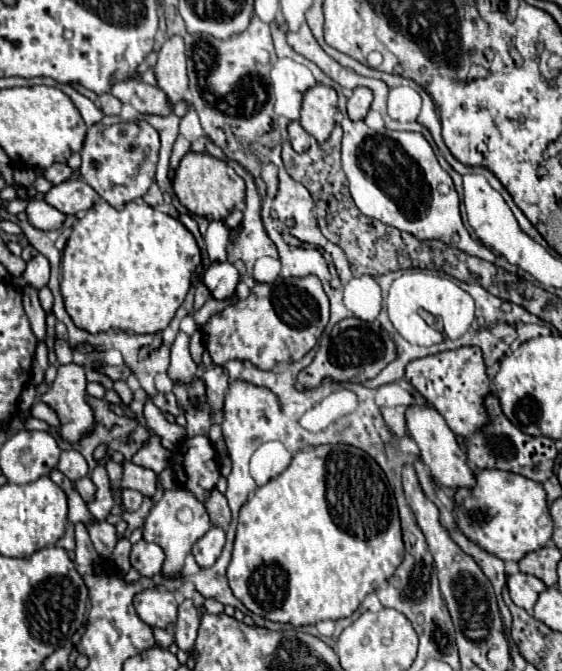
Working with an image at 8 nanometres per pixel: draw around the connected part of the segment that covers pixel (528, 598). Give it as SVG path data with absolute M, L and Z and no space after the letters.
M516 573L508 577L508 589L510 589L510 597L512 601L526 609L528 613L532 613L534 603L538 601L538 595L542 591L546 591L546 583L542 583L538 577L534 575L524 575L524 573Z

